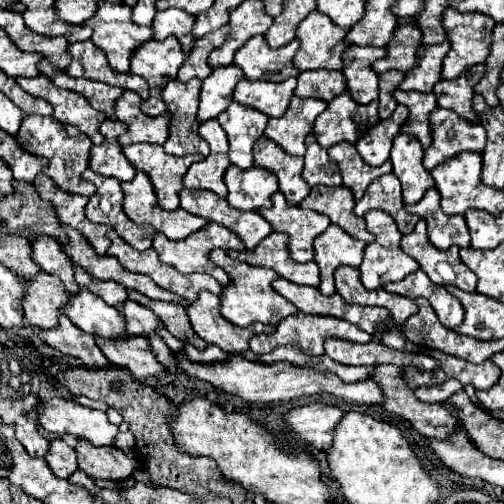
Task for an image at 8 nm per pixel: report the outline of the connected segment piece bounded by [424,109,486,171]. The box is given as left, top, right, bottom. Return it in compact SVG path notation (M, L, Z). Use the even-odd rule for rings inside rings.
M436 109L430 113L428 121L432 131L432 145L424 153L424 167L428 171L462 151L480 153L486 143L486 131L476 123L468 125L464 119L458 119L454 111Z

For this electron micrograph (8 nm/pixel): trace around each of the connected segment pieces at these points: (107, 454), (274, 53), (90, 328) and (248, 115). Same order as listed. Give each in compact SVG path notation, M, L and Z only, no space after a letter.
M78 441L78 469L82 469L92 479L124 481L132 475L136 461L116 447L90 447L86 441Z
M262 35L248 39L238 51L236 51L236 67L244 71L244 77L250 81L284 81L288 77L296 77L298 71L294 71L292 57L298 49L298 41L280 47L270 49L266 47L266 41Z
M80 287L78 295L70 297L70 305L64 307L66 317L84 333L92 333L106 339L126 339L126 321L116 307L102 303L96 295L90 295L86 287Z
M230 103L230 107L218 115L218 123L226 131L230 143L230 163L238 169L250 169L254 159L250 151L256 139L264 135L268 123L266 115L258 115L256 111L250 111L250 107L238 107L238 103Z

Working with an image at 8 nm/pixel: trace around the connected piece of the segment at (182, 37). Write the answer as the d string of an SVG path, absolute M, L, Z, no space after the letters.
M166 9L156 13L152 21L152 31L156 39L176 35L178 43L182 45L182 51L190 53L194 47L194 37L190 33L192 25L194 25L194 15L186 15L184 11L178 11L178 9Z

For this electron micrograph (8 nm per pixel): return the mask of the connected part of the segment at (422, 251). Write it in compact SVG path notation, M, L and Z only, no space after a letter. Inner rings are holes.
M420 219L412 233L402 237L402 251L420 263L420 269L432 279L436 285L456 285L464 291L476 291L476 275L466 271L466 265L460 261L458 247L450 247L448 251L436 249L428 241L426 221Z

